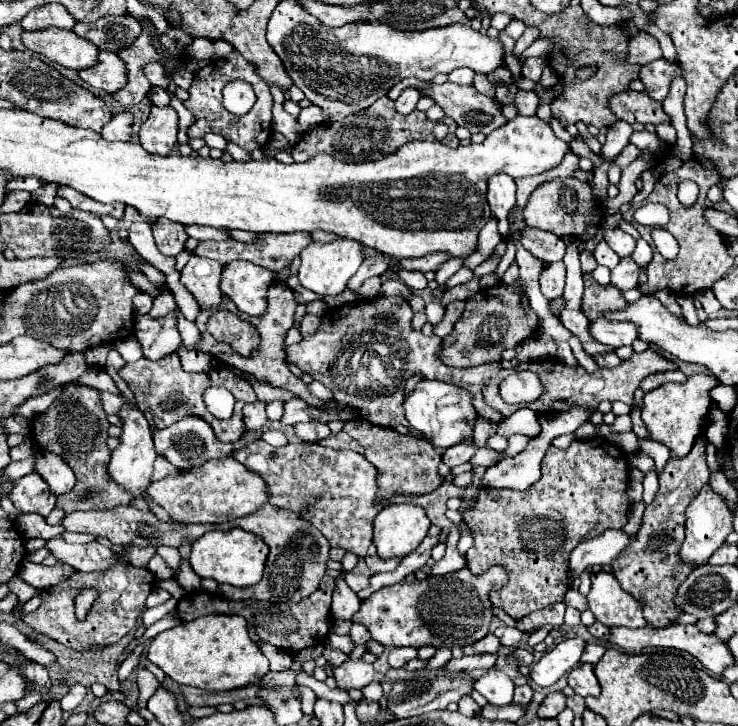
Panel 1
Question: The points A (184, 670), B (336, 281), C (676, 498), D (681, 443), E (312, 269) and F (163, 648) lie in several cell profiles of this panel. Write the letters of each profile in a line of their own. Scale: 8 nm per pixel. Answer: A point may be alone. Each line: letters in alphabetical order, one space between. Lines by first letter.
A F
B E
C
D

